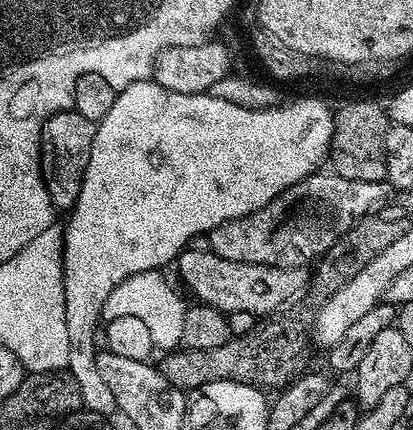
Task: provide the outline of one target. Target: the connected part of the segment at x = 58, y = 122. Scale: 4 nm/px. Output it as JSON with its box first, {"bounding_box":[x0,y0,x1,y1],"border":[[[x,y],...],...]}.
{"bounding_box":[42,108,96,212],"border":[[[71,108],[56,112],[42,129],[42,179],[48,188],[55,211],[69,212],[80,196],[84,172],[92,152],[92,140],[96,136],[96,123],[88,116],[80,116]]]}

